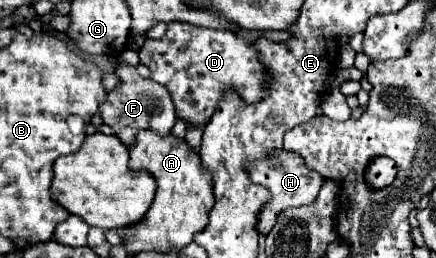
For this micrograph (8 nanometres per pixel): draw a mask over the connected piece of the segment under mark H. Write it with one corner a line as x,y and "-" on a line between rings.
278,150
278,152
270,154
266,160
248,160
244,166
246,166
246,172
248,172
250,180
254,184
260,184
260,186
268,188
270,194
272,194
272,198
264,206
264,210
258,212
256,232
262,234
262,236
266,236
272,230
272,226
276,224
276,216
280,212
288,210
288,208
294,208
294,206
306,206
306,204
314,202
318,192
320,192
320,188
322,188
322,184
324,184
324,178
318,172
310,170
304,164
300,154
288,152
288,150

